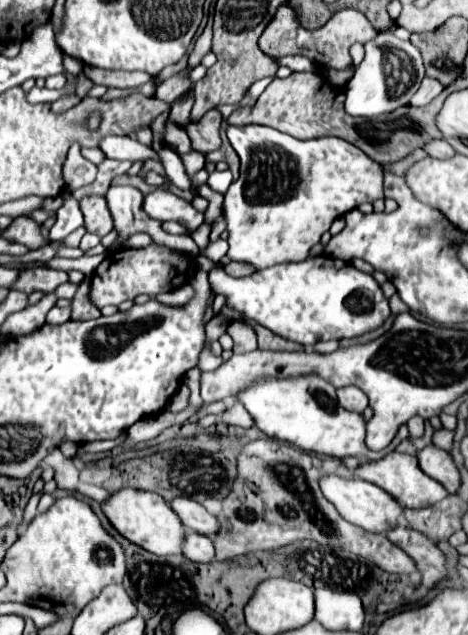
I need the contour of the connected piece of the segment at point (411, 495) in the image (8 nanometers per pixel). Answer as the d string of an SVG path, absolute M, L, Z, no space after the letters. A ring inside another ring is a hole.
M393 451L393 453L387 453L383 459L379 461L367 461L367 463L361 463L357 469L355 469L355 475L363 481L369 481L369 483L375 483L377 487L385 489L391 497L395 497L403 507L411 507L411 509L421 509L421 507L429 507L441 499L445 499L445 495L449 495L445 491L445 487L437 481L433 481L429 475L425 475L417 463L417 457L415 455L407 455L407 453L399 453L399 451Z

